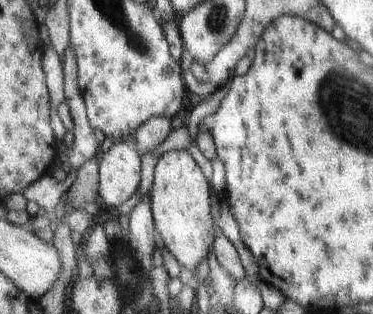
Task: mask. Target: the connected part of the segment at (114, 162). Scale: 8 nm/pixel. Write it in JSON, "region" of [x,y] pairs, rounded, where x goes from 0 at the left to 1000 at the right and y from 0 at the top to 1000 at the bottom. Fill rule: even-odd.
{"region":[[[316,452],[271,490],[268,615],[287,653],[322,659],[375,608],[381,487],[357,452]]]}

